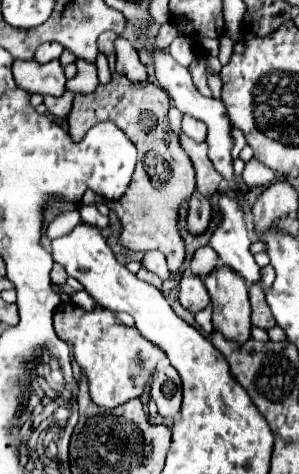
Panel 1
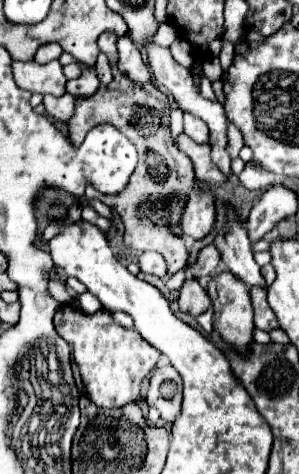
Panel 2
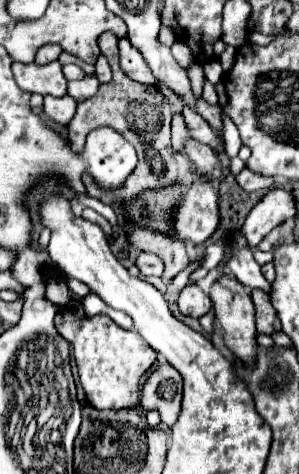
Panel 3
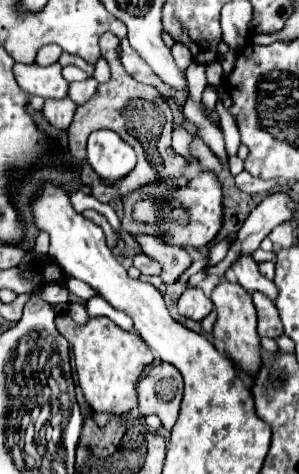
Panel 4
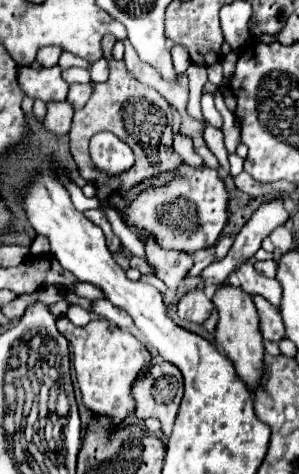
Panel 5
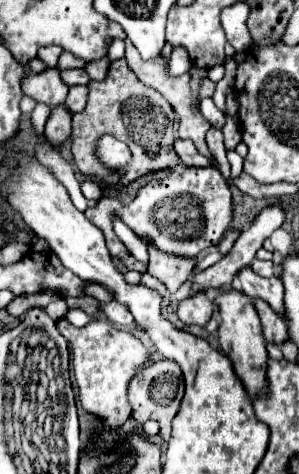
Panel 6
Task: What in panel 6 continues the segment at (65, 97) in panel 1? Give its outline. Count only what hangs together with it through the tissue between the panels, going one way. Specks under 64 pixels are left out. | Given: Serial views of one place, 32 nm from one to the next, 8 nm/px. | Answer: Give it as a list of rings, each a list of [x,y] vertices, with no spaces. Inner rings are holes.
[[[60,106],[60,108],[52,110],[52,116],[46,124],[46,138],[56,148],[62,146],[62,142],[70,138],[70,118],[72,118],[72,114],[66,110],[66,106]]]

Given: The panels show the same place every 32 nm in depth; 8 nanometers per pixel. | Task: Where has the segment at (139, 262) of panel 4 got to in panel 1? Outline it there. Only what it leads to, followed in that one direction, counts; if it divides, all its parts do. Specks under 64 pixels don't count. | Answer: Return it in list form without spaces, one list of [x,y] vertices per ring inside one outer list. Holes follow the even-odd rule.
[[[149,251],[142,258],[142,266],[146,270],[152,270],[163,281],[170,278],[171,273],[168,270],[167,262],[162,253],[158,251]]]

